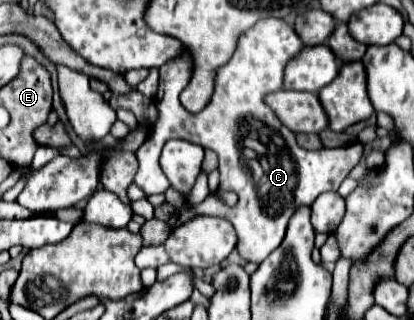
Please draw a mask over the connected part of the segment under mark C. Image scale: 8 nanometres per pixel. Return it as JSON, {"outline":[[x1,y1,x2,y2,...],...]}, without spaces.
{"outline":[[258,19,254,27,238,37,238,49,230,61,218,67,218,75,214,77,214,95,202,113,186,111,178,99,184,87,190,83,194,67,192,55,182,51,178,59,170,59,170,63,160,67,160,87,156,93,160,117,152,125,146,143,140,147,140,167,134,183,144,191,146,197,165,193,170,182,158,163,160,151,166,139,182,137,212,149,220,159,220,189,238,193,236,207,226,207,216,195,206,197,195,206,186,204,169,220,172,229,196,215,222,215,230,219,236,229,236,249,240,257,244,261,262,263,282,243,294,209,300,205,312,205,314,199,324,191,338,191,348,173,358,165,364,155,364,143,358,141,348,147,306,151,296,143,294,133,286,129,274,111,262,101,264,93,282,89,284,67,300,49,300,37,284,19]]}

